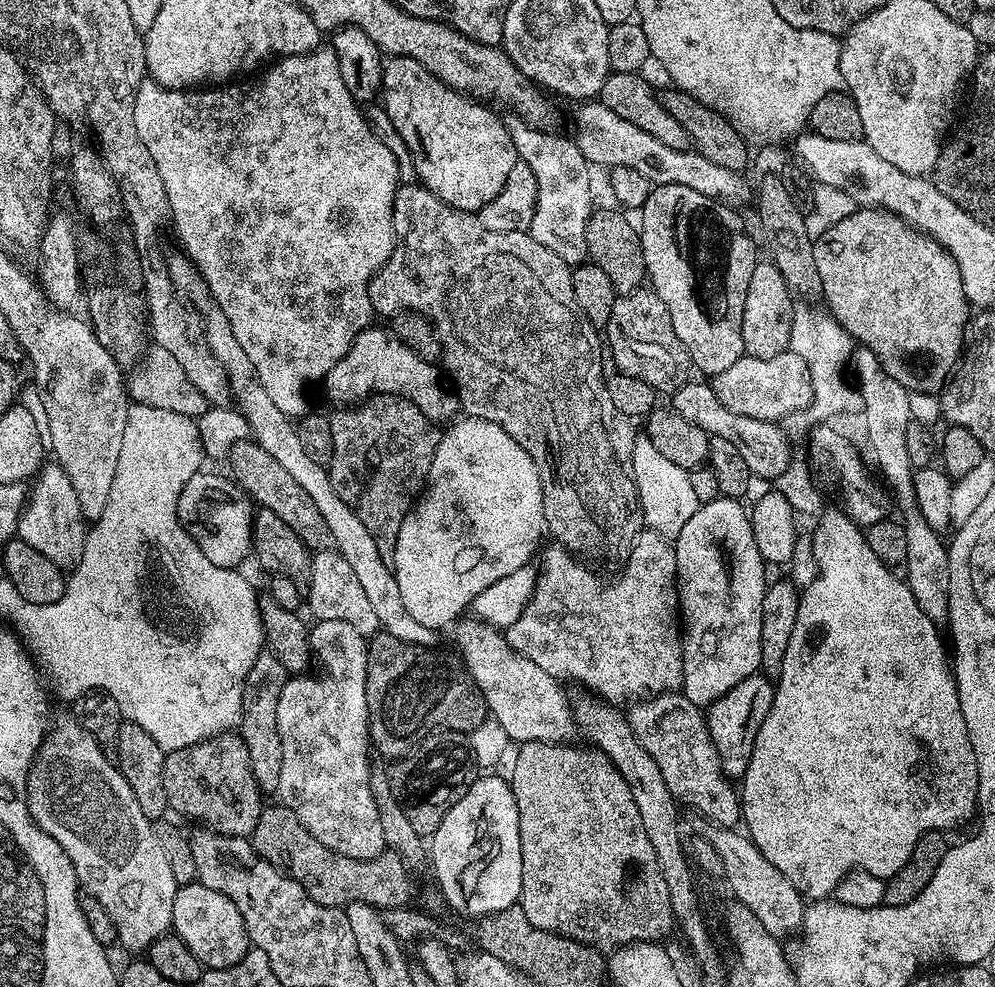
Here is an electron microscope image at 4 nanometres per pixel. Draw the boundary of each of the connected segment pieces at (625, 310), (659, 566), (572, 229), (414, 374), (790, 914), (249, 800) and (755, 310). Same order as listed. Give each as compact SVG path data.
M637 290L617 295L606 329L606 348L620 372L630 378L642 378L642 382L656 389L657 393L672 394L689 383L688 351L686 346L682 346L678 334L674 334L670 310L666 310L666 302L662 302L656 292Z
M651 530L641 531L640 535L632 541L632 547L627 549L626 557L628 556L628 561L625 562L624 569L621 570L620 576L613 578L612 584L608 580L603 580L600 576L595 576L595 574L579 560L581 557L573 554L565 545L559 542L553 543L553 545L553 548L546 549L547 547L545 547L543 549L543 552L545 551L544 561L538 564L536 589L532 595L531 602L529 602L526 610L518 618L518 622L514 622L506 629L508 645L518 654L530 658L530 662L534 662L534 666L540 666L542 670L546 670L546 674L550 674L555 680L561 682L573 680L576 684L585 684L590 690L588 691L589 693L595 694L601 701L607 701L611 705L620 706L623 700L632 702L637 698L651 697L653 694L677 691L684 683L684 650L682 647L682 624L678 619L676 549L673 541L669 539L669 537Z
M515 114L509 117L506 123L517 157L526 162L526 166L534 170L534 178L538 178L538 202L528 232L534 242L542 242L546 250L554 250L562 262L570 266L585 263L588 260L586 226L594 211L588 159L578 150L575 139L568 137L567 140L556 130L535 128Z
M376 327L363 328L350 350L324 375L322 387L329 402L336 404L332 406L355 406L377 394L403 396L418 406L426 418L434 422L451 421L461 411L461 406L459 399L449 389L449 393L444 389L441 369L418 358L418 354L414 354L414 350L410 350L410 346L403 344L387 327Z
M699 814L691 818L695 835L710 842L710 846L718 850L718 858L722 858L724 863L723 879L728 880L728 888L733 892L731 895L734 899L742 902L742 906L746 906L746 910L750 910L750 914L754 914L754 918L762 922L771 936L785 938L791 932L792 935L799 933L804 921L806 900L786 878L786 874L782 874L778 866L770 866L770 862L762 858L758 846L754 846L754 842L743 831L712 824Z
M235 731L221 732L164 758L164 789L169 809L180 816L201 820L205 829L224 836L251 837L266 807L262 789L250 770L250 756Z
M758 262L754 266L754 274L750 274L750 286L746 286L746 306L742 306L742 342L744 343L744 355L754 358L774 358L774 354L782 354L789 351L790 330L792 329L792 317L794 315L794 293L788 287L786 278L770 262Z

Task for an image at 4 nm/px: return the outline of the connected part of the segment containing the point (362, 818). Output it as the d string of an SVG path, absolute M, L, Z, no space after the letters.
M316 620L311 625L308 634L308 643L312 650L315 663L320 663L324 667L321 676L313 674L296 674L285 679L278 706L276 707L276 721L278 722L278 738L282 742L282 774L278 778L276 792L281 796L283 803L292 809L294 814L298 814L301 824L322 846L329 848L337 857L349 856L352 862L361 860L372 860L385 851L384 839L382 838L382 822L378 822L378 806L374 802L374 794L370 790L370 774L373 765L368 764L368 752L370 753L370 737L368 735L368 703L366 702L366 666L368 665L368 640L350 622L338 622L337 620Z

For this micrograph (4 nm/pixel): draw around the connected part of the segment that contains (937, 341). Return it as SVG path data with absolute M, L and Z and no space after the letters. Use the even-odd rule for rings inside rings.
M857 207L846 218L842 218L842 222L827 225L823 230L825 232L820 237L818 235L815 237L812 253L814 254L814 266L818 270L818 278L820 279L820 291L823 299L828 299L829 309L827 308L827 311L832 319L837 320L852 335L853 341L874 350L874 354L886 370L886 374L890 374L890 378L894 378L894 382L898 382L903 388L907 388L909 393L939 393L944 385L948 383L954 369L962 359L962 353L966 348L966 333L970 323L970 305L962 284L962 274L958 270L954 258L933 236L927 236L925 232L919 232L900 216L896 216L892 212L886 212L882 208Z

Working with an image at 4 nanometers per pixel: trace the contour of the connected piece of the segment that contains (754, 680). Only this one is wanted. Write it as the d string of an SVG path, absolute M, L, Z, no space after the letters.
M757 674L738 682L738 686L730 689L722 698L707 705L706 719L710 738L718 750L724 772L728 777L743 777L746 766L750 766L754 738L758 738L758 730L762 722L766 722L766 714L770 714L773 691L773 681L763 674Z

